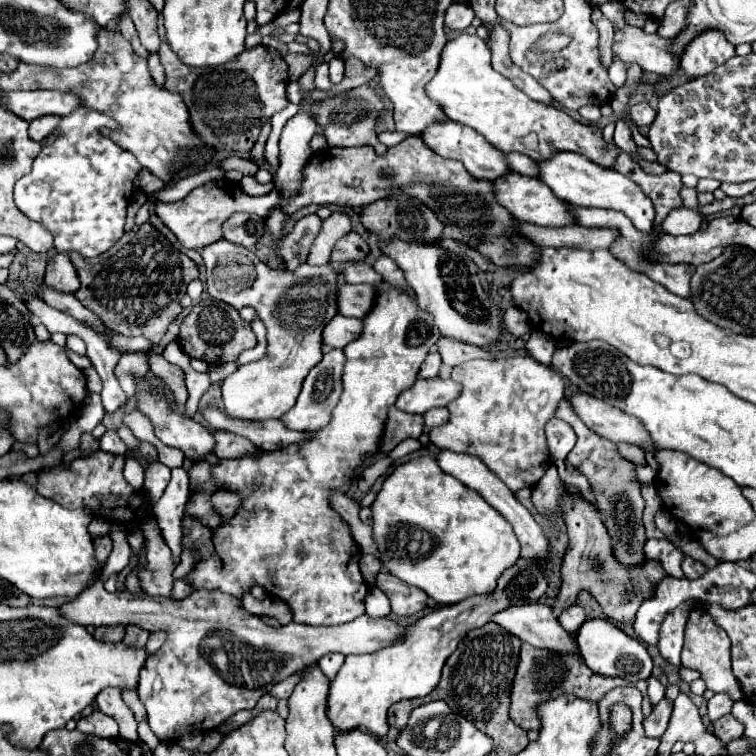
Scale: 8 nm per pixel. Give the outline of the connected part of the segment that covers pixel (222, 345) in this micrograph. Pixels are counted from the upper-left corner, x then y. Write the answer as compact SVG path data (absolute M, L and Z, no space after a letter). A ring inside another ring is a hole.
M200 301L192 307L186 319L180 325L178 341L186 355L198 357L208 365L220 365L228 361L236 361L238 355L246 349L252 349L258 341L248 321L244 321L238 311L222 301Z

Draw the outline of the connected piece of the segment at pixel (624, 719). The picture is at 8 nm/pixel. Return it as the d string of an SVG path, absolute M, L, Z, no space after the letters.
M626 705L612 707L612 729L620 735L626 733L626 729L630 729L630 709Z

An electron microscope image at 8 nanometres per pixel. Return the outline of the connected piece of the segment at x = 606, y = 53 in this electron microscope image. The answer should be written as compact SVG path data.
M594 7L592 11L592 21L596 25L599 32L599 52L602 55L602 61L606 67L610 67L610 61L612 61L613 52L612 44L614 42L614 27L613 24L602 15L602 11L598 7Z

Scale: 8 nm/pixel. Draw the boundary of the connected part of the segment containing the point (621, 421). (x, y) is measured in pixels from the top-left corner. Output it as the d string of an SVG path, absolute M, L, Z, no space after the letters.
M588 393L568 395L566 401L572 405L574 413L584 421L584 425L596 431L600 437L606 437L614 443L624 441L638 447L644 445L648 451L656 453L652 439L646 435L646 429L642 427L642 423L638 423L638 419L632 419L632 415L610 407L602 399L596 399Z

